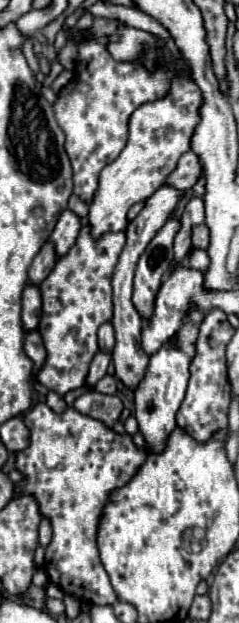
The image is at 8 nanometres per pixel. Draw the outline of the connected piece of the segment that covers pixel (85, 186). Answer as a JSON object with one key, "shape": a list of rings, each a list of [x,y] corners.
{"shape":[[[94,18],[90,36],[80,42],[78,64],[76,64],[76,86],[72,92],[58,96],[54,104],[54,114],[60,128],[66,134],[66,152],[74,168],[74,194],[78,194],[88,204],[98,188],[100,170],[118,158],[128,138],[128,118],[130,114],[152,100],[166,96],[168,92],[168,72],[164,68],[150,74],[136,62],[116,62],[106,44],[116,40],[116,30],[120,22],[108,18]]]}

